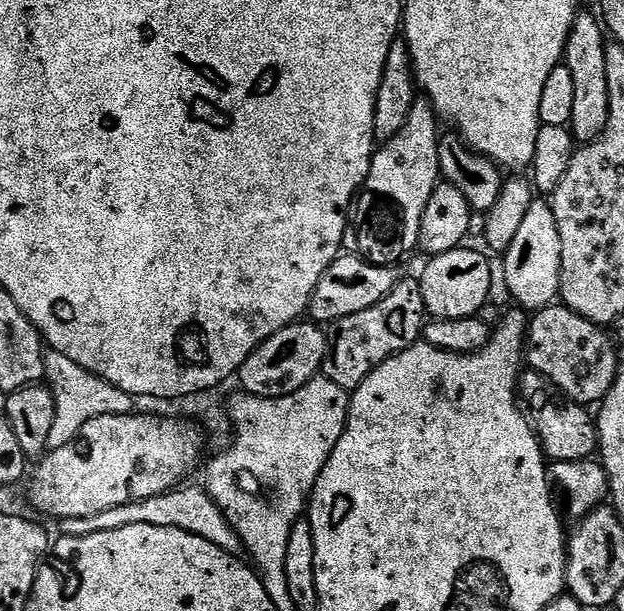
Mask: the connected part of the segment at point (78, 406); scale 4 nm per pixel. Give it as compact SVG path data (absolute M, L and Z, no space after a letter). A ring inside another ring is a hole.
M45 352L43 380L46 382L47 389L54 395L54 419L50 423L49 450L66 447L66 443L74 440L78 431L82 431L82 427L90 423L90 419L98 419L102 415L122 415L133 412L134 398L126 391L86 371L86 367L78 367L74 359L66 359L66 355L61 353Z

